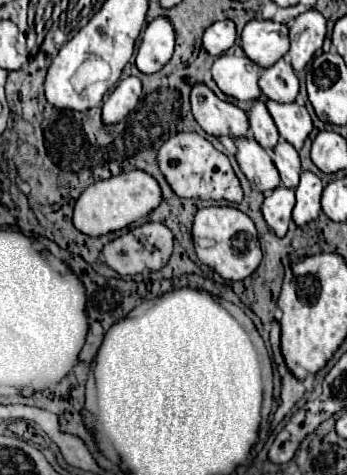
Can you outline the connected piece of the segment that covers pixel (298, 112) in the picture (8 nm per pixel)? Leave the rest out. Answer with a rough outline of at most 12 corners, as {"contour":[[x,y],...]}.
{"contour":[[267,100],[279,134],[301,150],[313,130],[305,106]]}

